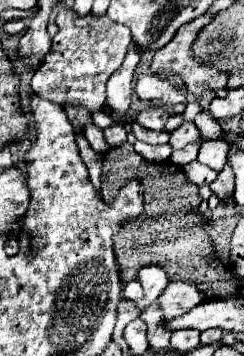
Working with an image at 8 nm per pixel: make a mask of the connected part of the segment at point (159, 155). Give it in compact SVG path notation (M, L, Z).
M136 141L136 143L134 143L134 149L136 149L136 153L140 153L144 159L154 161L154 163L168 161L168 157L170 157L170 153L172 153L172 147L170 147L168 143L166 143L166 145L148 145L148 143Z

